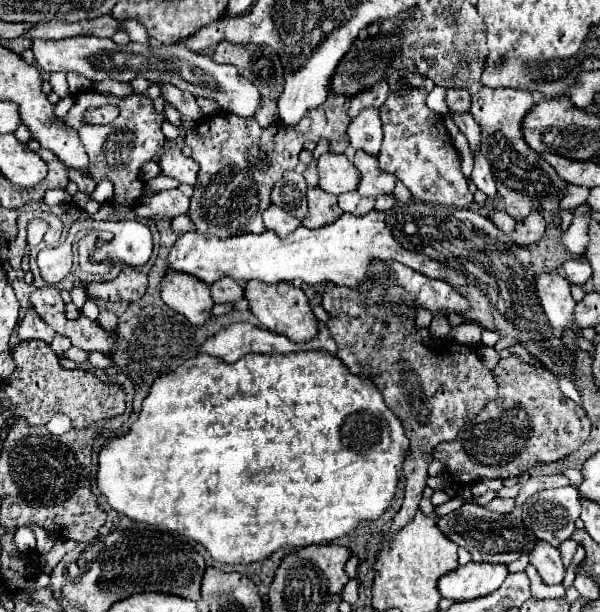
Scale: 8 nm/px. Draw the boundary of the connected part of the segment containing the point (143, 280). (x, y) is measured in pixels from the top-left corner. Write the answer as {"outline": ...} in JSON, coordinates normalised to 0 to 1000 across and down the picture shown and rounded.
{"outline":[[[205,440],[195,456],[178,462],[148,462],[142,466],[148,489],[175,492],[228,492],[245,472],[245,449],[228,440]]]}

